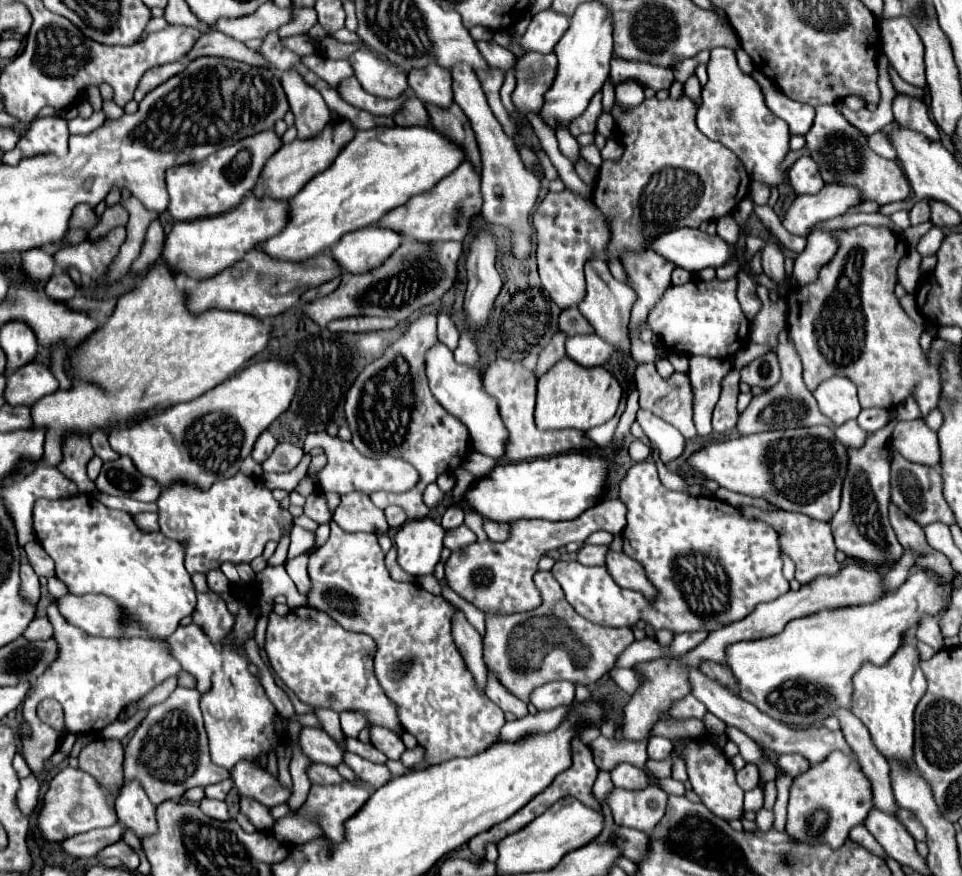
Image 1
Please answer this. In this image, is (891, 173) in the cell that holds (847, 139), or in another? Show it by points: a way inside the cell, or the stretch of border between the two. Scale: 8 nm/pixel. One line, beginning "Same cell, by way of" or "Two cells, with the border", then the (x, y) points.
Same cell, by way of (870, 158)

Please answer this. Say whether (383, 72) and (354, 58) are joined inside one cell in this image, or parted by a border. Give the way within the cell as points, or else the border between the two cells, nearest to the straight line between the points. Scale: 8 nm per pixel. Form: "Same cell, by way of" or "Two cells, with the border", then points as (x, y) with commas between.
Same cell, by way of (369, 66)

